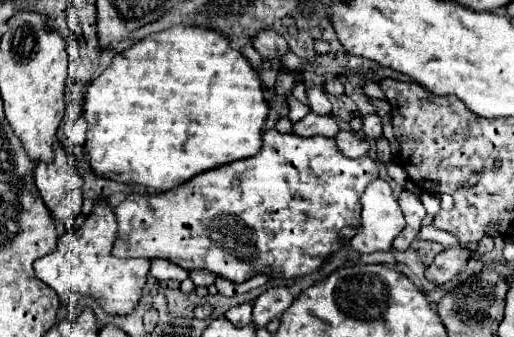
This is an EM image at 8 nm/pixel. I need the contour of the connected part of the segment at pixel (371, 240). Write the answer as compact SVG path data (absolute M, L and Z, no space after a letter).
M377 178L373 180L365 192L361 194L361 206L363 206L363 222L361 222L361 228L359 228L359 234L349 242L353 250L361 252L361 254L371 254L371 252L389 252L393 248L393 240L401 234L401 230L405 228L405 218L403 218L403 212L391 192L391 186Z

